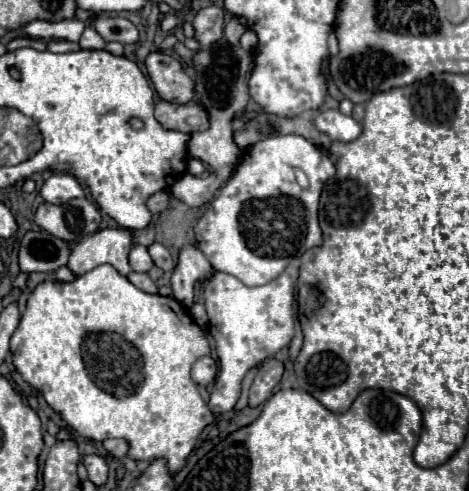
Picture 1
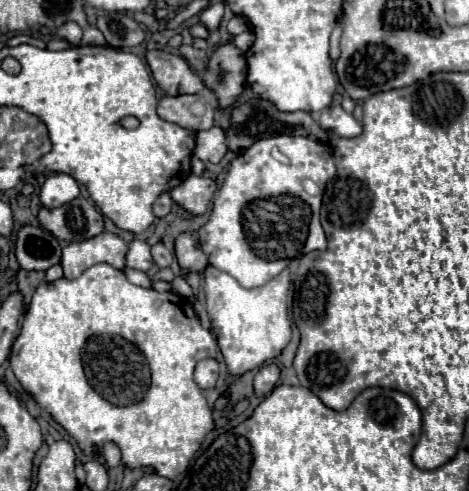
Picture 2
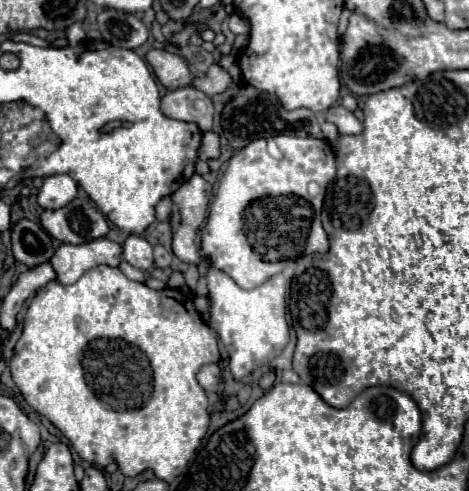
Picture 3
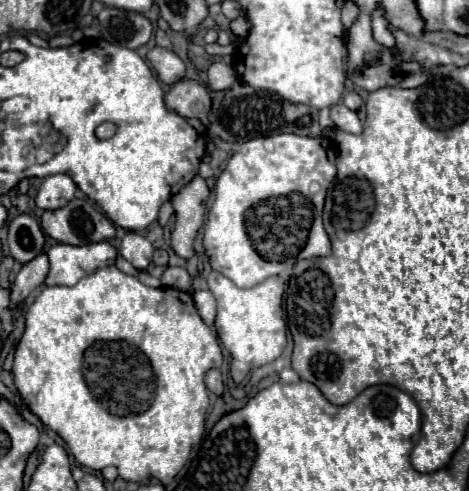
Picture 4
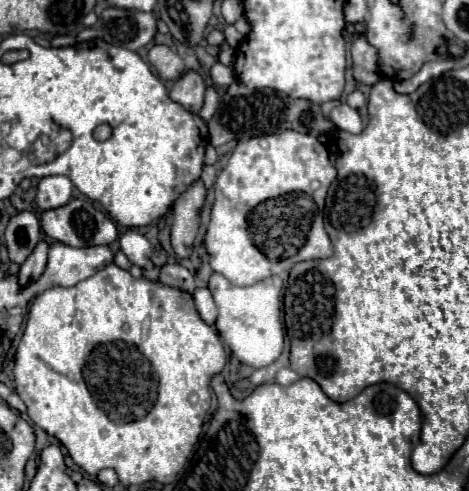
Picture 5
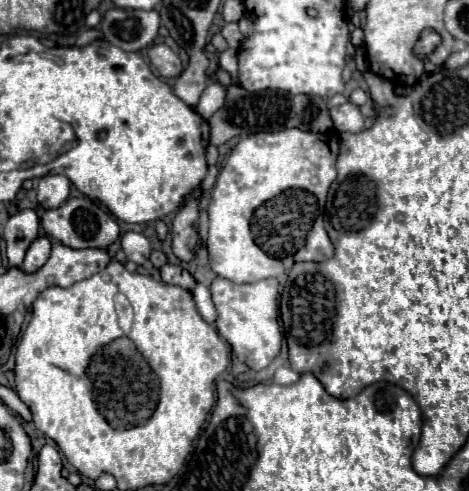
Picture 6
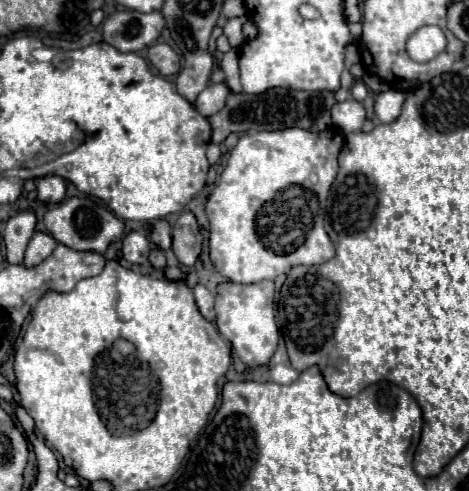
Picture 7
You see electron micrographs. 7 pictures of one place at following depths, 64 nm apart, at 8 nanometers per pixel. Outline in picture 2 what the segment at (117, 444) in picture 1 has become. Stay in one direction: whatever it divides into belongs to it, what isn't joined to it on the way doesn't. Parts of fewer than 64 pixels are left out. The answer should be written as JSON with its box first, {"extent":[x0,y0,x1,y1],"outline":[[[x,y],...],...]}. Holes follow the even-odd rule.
{"extent":[103,443,120,468],"outline":[[[106,443],[103,450],[103,456],[108,468],[120,465],[120,450],[114,443]]]}

